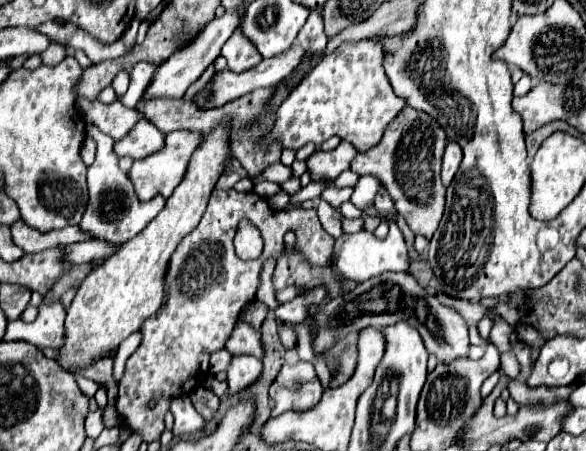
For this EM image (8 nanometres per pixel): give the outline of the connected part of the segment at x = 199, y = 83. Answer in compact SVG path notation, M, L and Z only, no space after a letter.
M214 62L210 64L207 69L204 71L204 73L200 76L200 78L195 81L185 92L184 99L192 99L193 96L201 90L205 84L211 79L211 77L214 75L215 69L214 69Z

